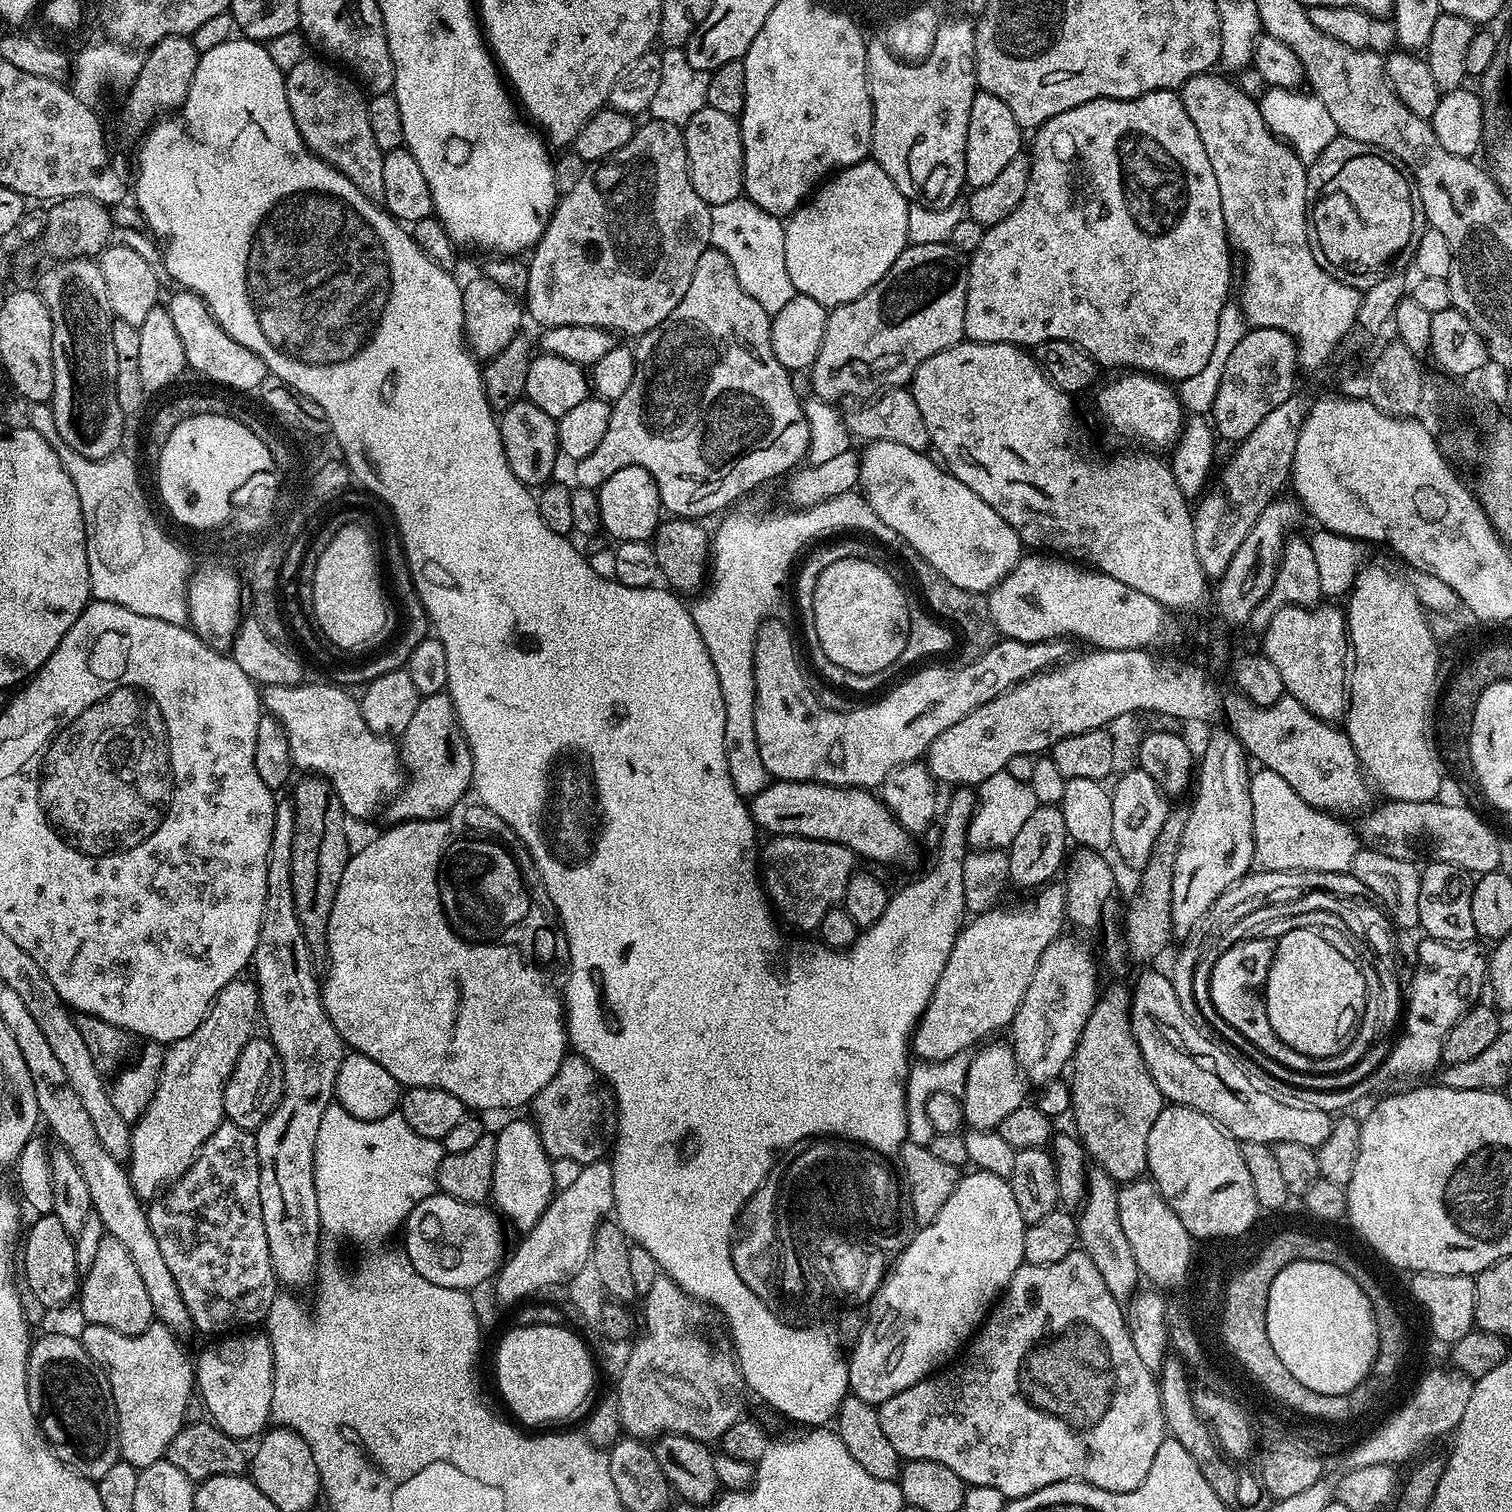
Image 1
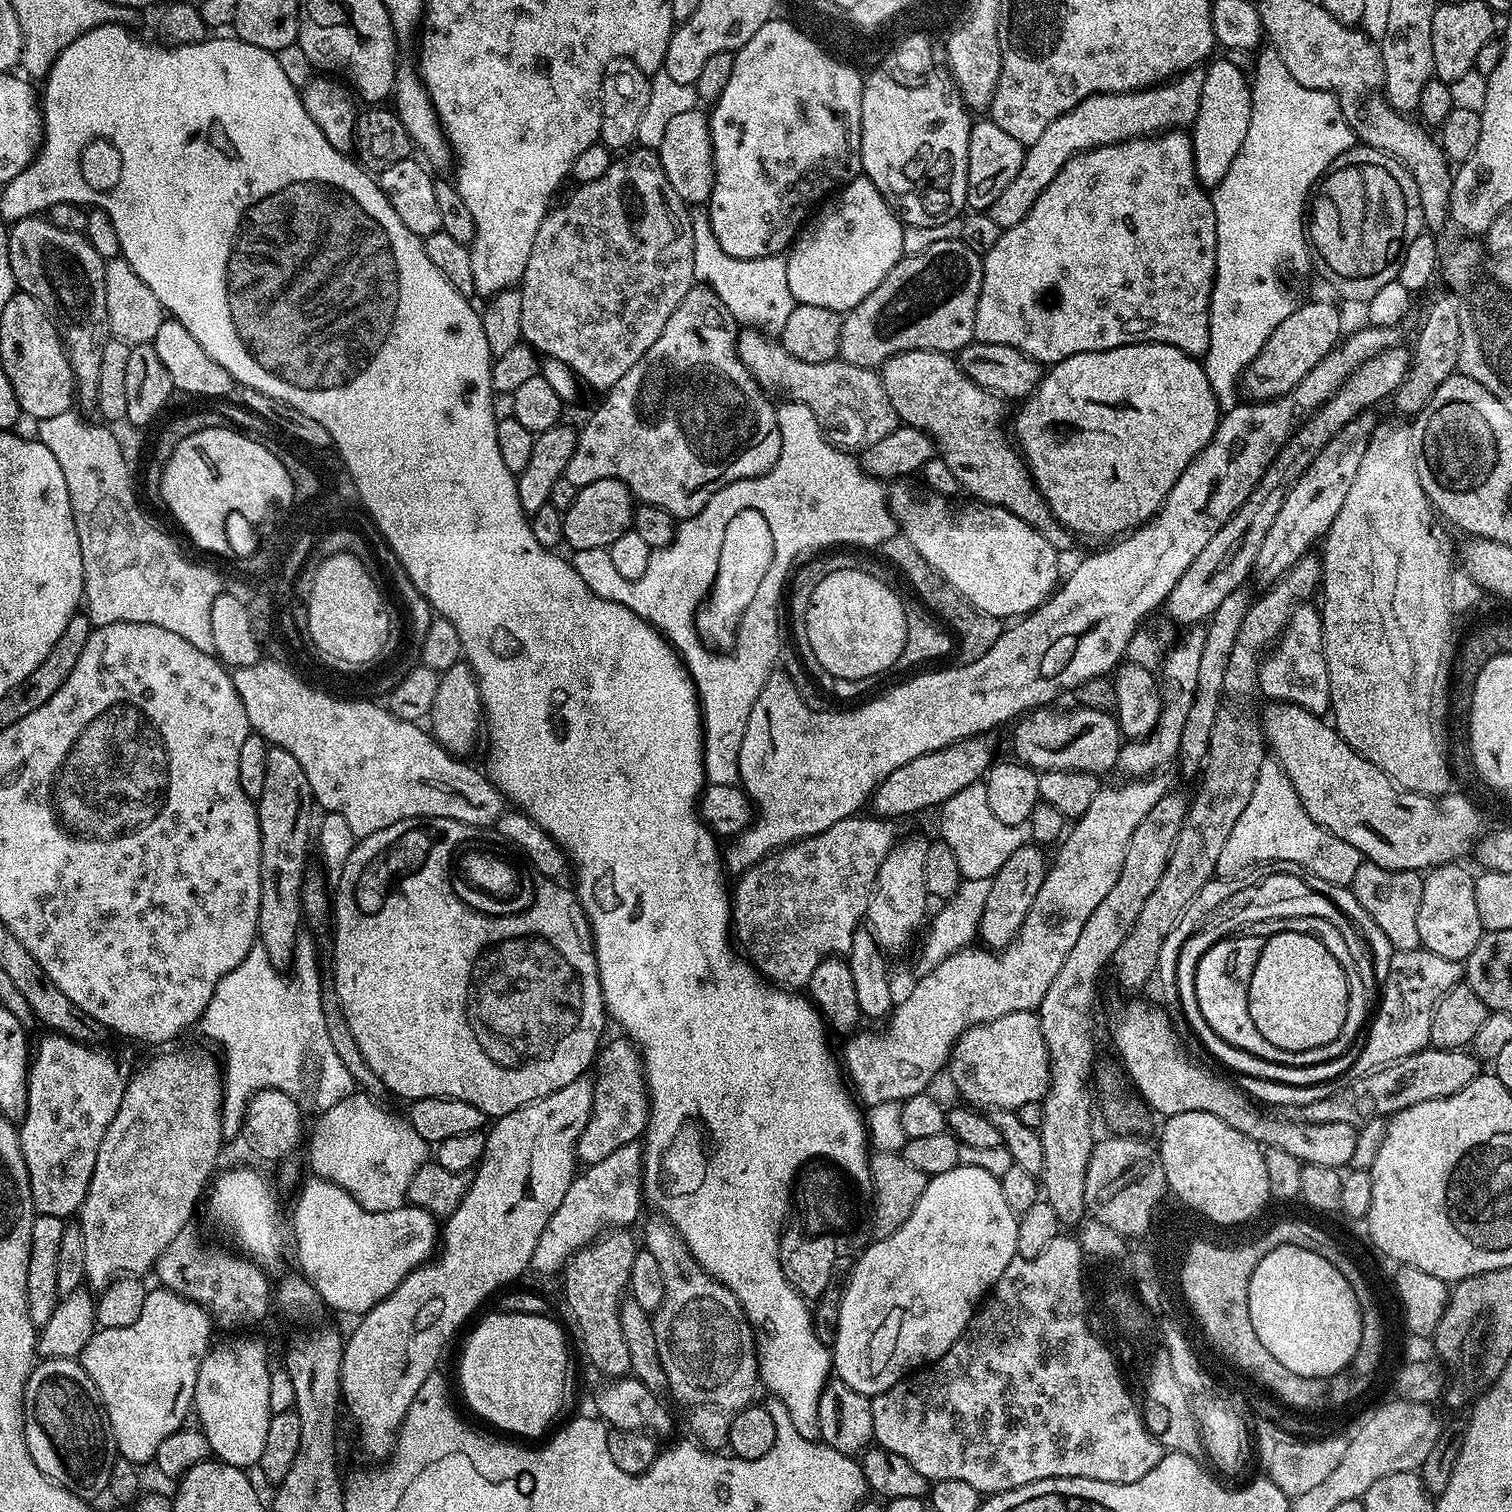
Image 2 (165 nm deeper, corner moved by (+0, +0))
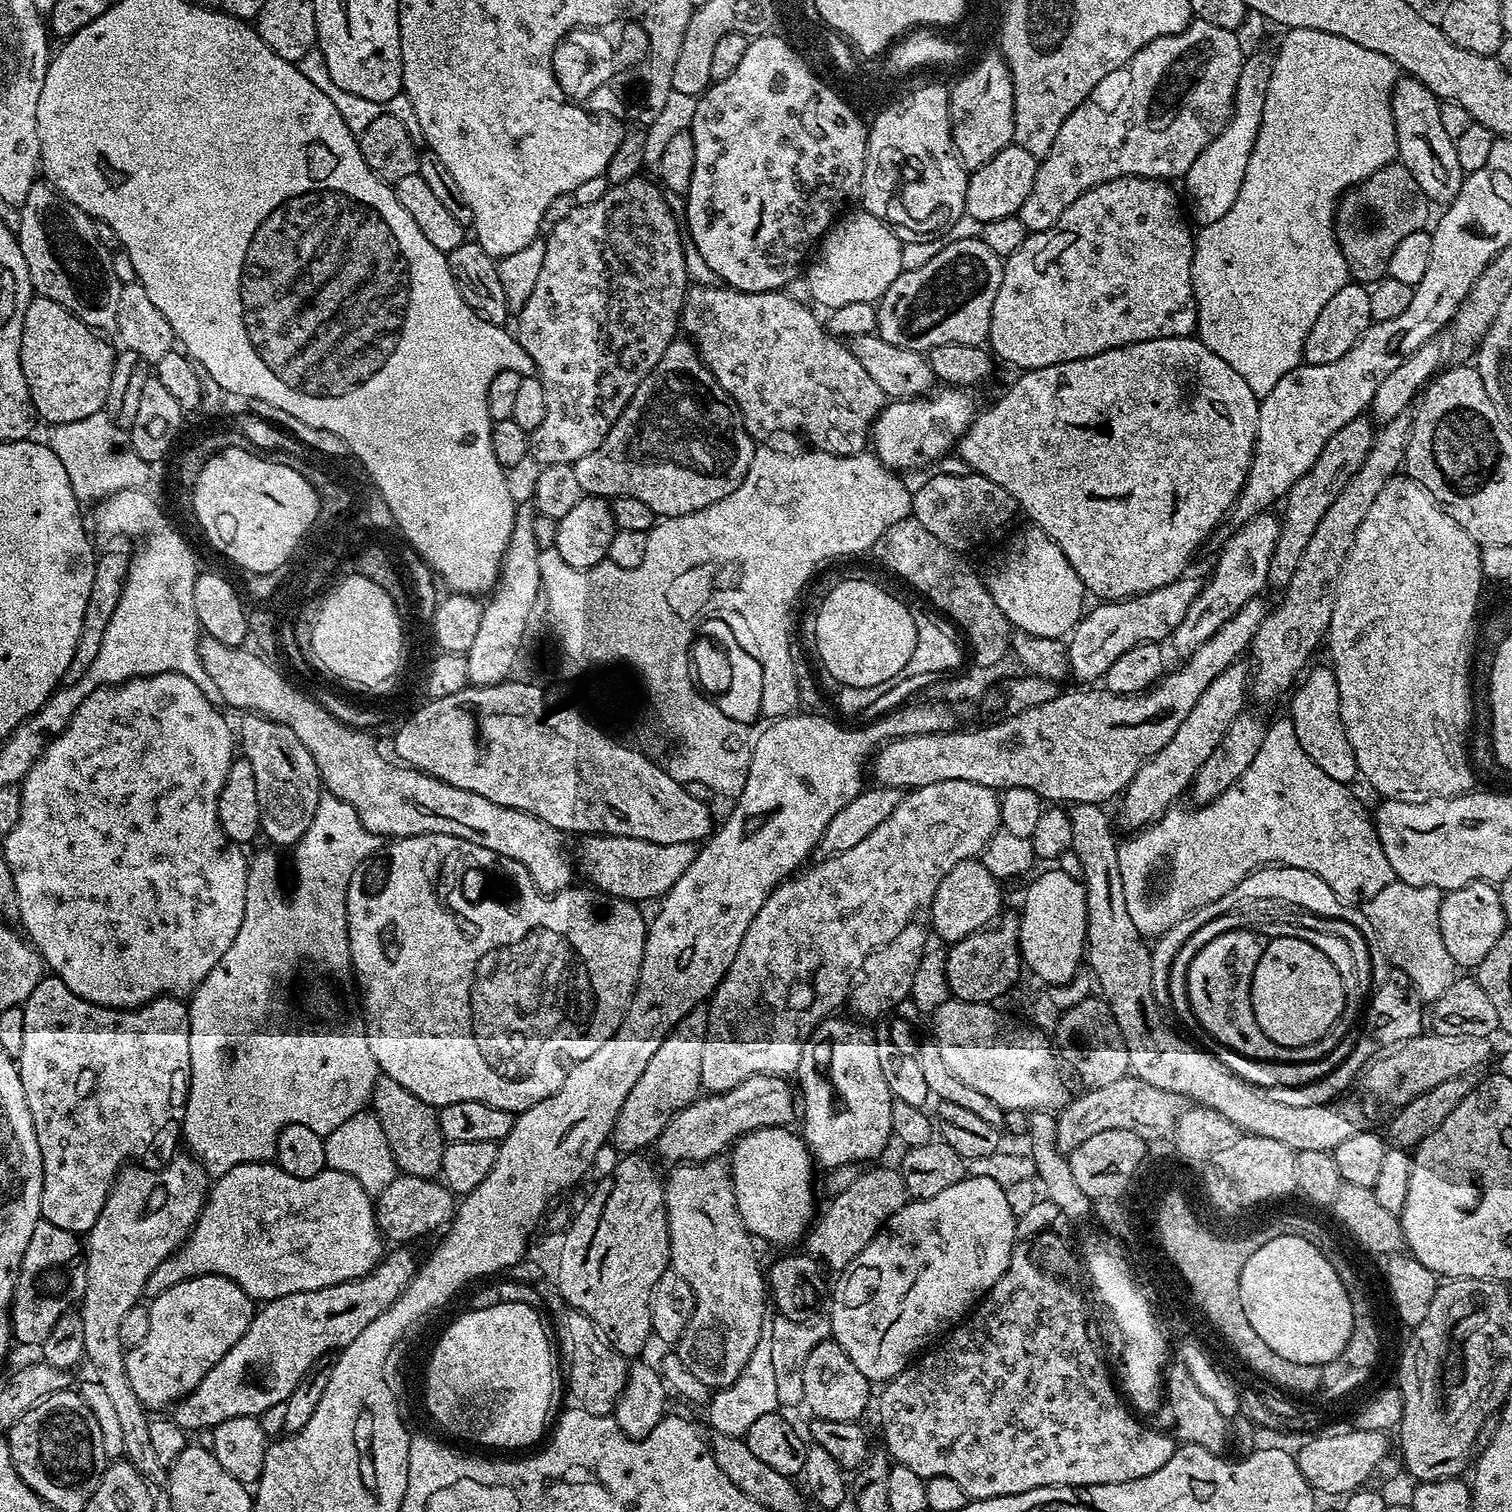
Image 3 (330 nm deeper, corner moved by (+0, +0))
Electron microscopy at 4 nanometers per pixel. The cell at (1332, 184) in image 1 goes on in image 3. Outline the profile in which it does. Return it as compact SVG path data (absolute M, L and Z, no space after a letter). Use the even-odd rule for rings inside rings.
M1393 162L1382 166L1381 170L1382 174L1386 172L1388 186L1386 186L1386 202L1378 202L1378 204L1382 204L1380 208L1338 208L1334 216L1336 240L1348 263L1351 279L1365 286L1375 285L1385 279L1390 256L1394 254L1398 242L1402 242L1402 238L1406 238L1406 234L1414 234L1425 227L1424 223L1428 220L1428 208L1430 209L1430 202L1422 194L1418 182L1414 182L1414 174L1410 174L1410 170L1406 170L1404 164Z

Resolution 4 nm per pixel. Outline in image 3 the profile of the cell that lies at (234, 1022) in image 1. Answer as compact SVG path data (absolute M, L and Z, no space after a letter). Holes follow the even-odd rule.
M187 1159L166 1165L160 1172L160 1180L152 1185L143 1184L131 1166L117 1175L102 1206L102 1214L98 1214L98 1222L94 1222L92 1229L86 1233L88 1277L84 1280L84 1308L79 1309L84 1355L96 1371L95 1379L106 1388L118 1410L124 1456L127 1463L138 1470L149 1489L160 1488L154 1500L161 1506L168 1502L168 1493L164 1491L168 1487L168 1469L158 1462L154 1450L150 1450L150 1416L128 1385L118 1326L122 1318L126 1318L126 1314L141 1303L146 1282L156 1267L187 1240L208 1199L209 1177L195 1159ZM144 1200L148 1204L144 1204Z

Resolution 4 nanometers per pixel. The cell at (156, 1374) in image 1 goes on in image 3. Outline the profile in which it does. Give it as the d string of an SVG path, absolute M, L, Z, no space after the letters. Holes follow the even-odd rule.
M194 1276L161 1292L158 1299L151 1301L148 1313L150 1331L142 1343L124 1352L124 1369L130 1390L134 1390L145 1409L153 1410L175 1405L200 1385L204 1375L246 1334L254 1315L254 1301L225 1276Z

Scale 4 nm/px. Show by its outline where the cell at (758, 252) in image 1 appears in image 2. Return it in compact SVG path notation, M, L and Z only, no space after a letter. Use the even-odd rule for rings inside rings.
M696 206L691 209L691 213L696 280L701 285L711 288L714 294L718 294L732 317L741 325L759 328L765 334L783 333L786 321L790 319L790 314L797 305L794 294L790 294L787 259L783 255L753 260L731 256L715 237L715 230L707 211Z

